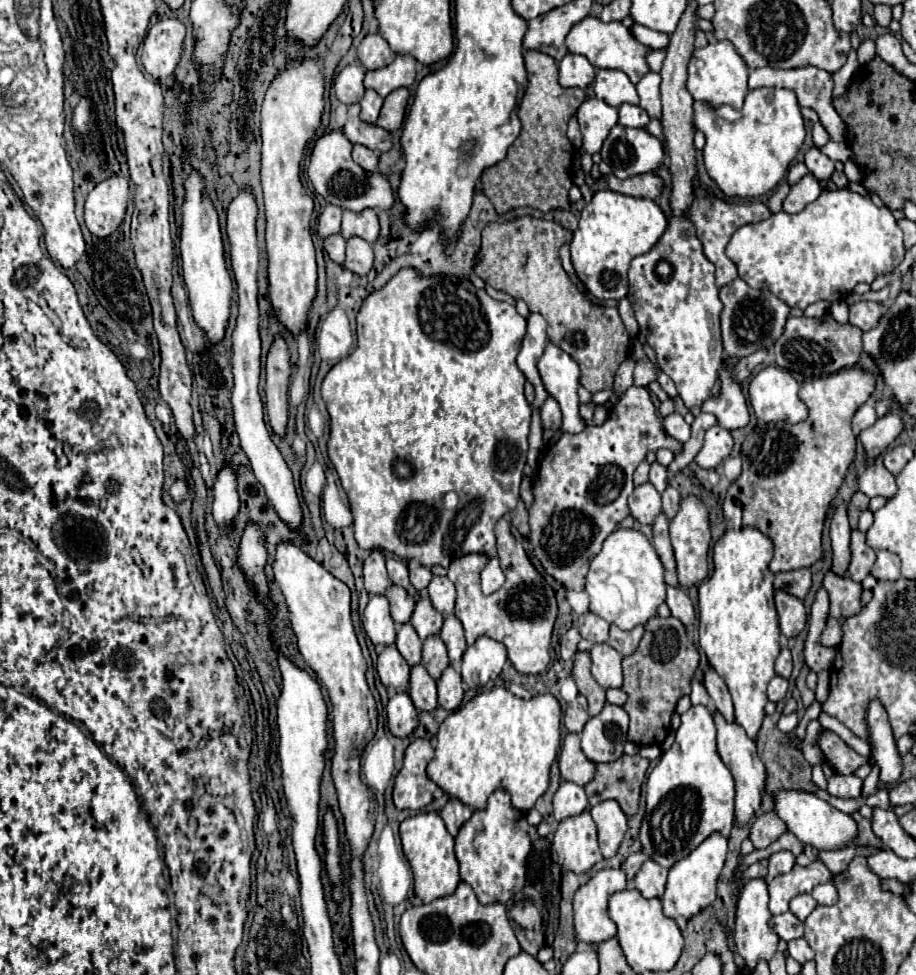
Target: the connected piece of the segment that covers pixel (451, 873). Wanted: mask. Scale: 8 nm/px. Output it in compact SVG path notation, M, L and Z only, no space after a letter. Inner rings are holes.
M421 812L401 822L399 834L401 834L403 852L415 876L415 896L421 898L423 904L429 904L441 896L449 896L451 892L455 892L457 884L461 882L459 864L453 852L455 838L447 832L441 816L437 812Z

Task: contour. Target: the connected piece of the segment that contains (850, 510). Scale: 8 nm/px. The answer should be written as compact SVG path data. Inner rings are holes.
M855 492L855 496L853 496L851 502L847 504L847 516L849 516L851 528L857 528L859 514L861 514L863 510L867 510L867 506L869 506L869 498L867 498L863 492Z

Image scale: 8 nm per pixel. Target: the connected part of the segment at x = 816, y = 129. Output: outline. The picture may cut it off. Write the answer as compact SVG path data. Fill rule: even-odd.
M820 121L816 122L813 125L812 139L813 139L814 145L818 148L820 148L821 146L824 146L830 140L828 133L821 125Z

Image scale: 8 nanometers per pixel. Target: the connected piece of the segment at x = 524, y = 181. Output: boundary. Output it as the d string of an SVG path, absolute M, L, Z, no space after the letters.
M527 50L525 66L527 66L527 74L529 74L529 86L517 108L517 116L521 120L521 134L511 144L507 158L485 168L483 176L481 176L483 192L491 198L491 202L495 204L499 214L503 214L511 208L517 208L517 206L531 206L541 212L549 212L549 210L557 210L557 208L567 210L569 208L569 188L573 186L573 180L571 180L573 154L571 154L571 144L565 136L565 130L567 130L569 118L575 114L575 110L585 100L585 94L581 88L563 88L557 80L557 62L543 52Z

